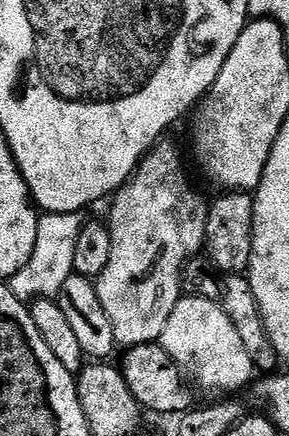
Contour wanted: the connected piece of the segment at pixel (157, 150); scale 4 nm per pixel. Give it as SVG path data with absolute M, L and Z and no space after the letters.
M170 138L159 140L146 153L123 188L114 193L112 203L114 205L110 208L110 216L108 215L112 254L104 274L97 278L96 287L100 294L100 303L104 305L104 314L108 314L108 322L112 322L114 343L127 349L161 341L164 326L176 302L184 295L182 272L186 269L186 263L195 259L205 249L209 207L207 198L205 200L190 185L190 176L186 173L182 152Z

